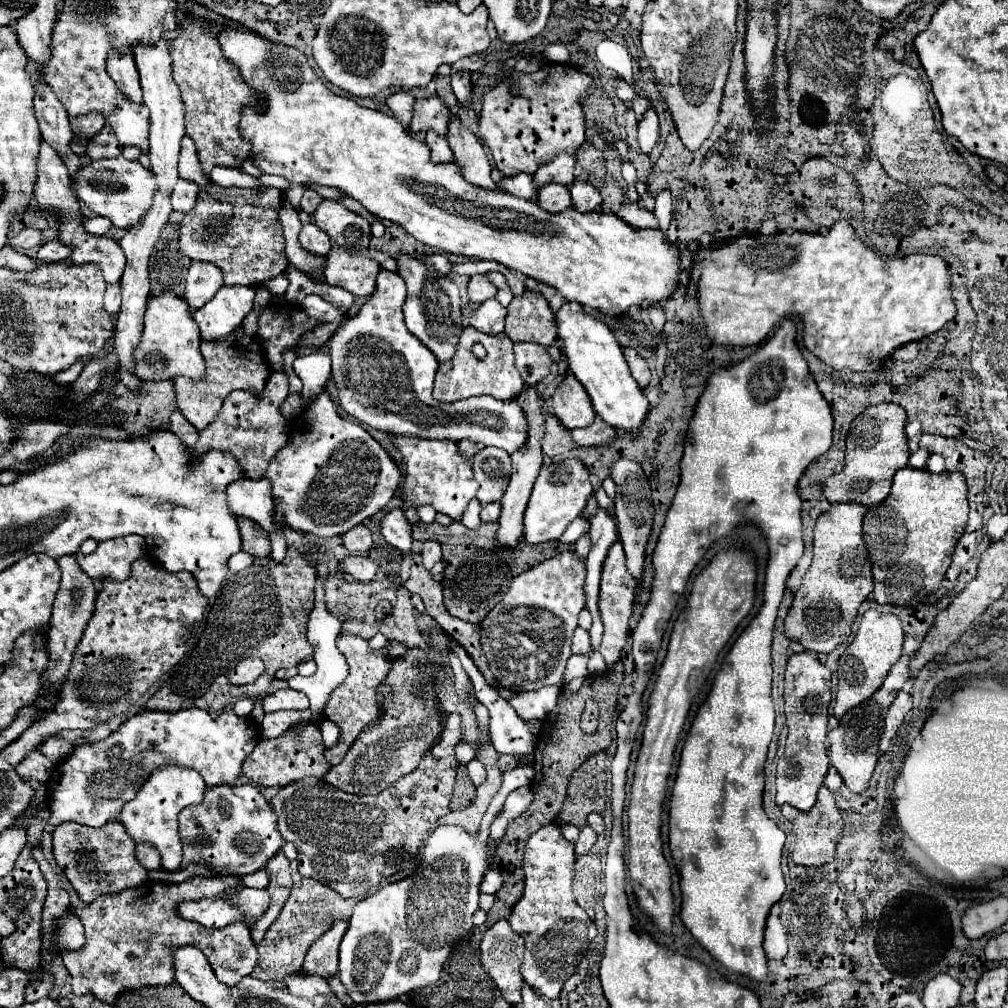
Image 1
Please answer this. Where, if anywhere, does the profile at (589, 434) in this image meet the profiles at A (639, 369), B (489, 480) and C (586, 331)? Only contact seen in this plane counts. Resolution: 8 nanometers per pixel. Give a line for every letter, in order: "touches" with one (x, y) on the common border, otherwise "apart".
A: apart
B: apart
C: touches (606, 422)

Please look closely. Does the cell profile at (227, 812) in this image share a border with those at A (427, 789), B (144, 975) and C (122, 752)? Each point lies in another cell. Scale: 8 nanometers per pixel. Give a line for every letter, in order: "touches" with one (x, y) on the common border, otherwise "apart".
A: touches (277, 822)
B: touches (227, 874)
C: touches (224, 784)

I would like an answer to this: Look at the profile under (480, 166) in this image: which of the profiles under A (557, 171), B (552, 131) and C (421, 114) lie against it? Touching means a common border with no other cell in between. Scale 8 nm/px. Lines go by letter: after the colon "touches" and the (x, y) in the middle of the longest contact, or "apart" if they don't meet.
A: apart
B: touches (485, 149)
C: touches (448, 126)

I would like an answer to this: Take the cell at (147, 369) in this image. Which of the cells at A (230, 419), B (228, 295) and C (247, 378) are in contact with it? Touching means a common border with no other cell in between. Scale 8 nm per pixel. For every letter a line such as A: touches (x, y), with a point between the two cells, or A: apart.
A: apart
B: touches (197, 325)
C: touches (204, 364)

